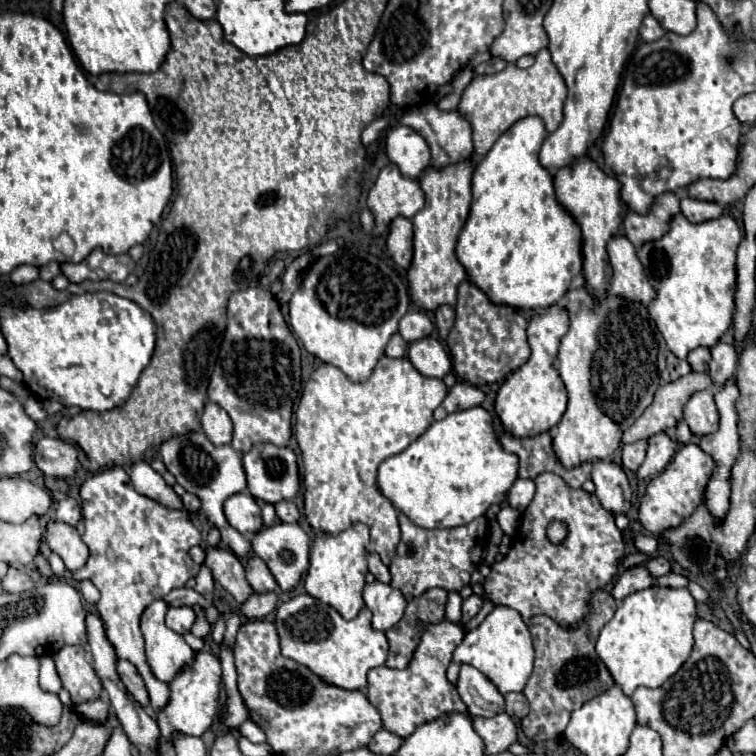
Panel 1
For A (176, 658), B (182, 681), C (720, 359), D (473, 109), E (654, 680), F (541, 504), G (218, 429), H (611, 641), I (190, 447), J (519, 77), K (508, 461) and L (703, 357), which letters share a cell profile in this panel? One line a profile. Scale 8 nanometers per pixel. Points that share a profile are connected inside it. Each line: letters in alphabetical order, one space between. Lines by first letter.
A
B
C
D J
E H
F
G
I
K
L

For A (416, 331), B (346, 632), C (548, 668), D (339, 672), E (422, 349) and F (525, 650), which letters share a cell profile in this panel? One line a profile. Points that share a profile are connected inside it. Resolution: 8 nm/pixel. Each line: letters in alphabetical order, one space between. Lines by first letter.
A
B D
C
E
F

